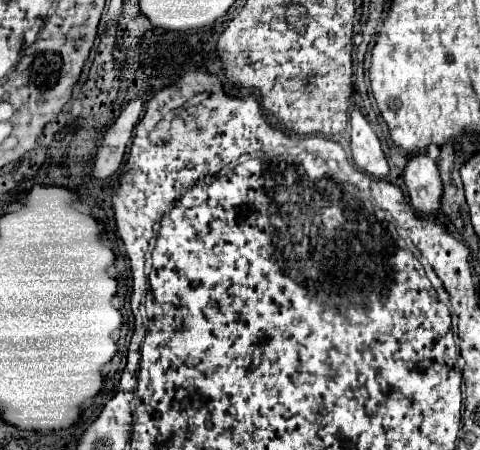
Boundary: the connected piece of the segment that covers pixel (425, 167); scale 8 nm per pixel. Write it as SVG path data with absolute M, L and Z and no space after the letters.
M417 153L409 159L403 171L411 205L417 211L439 211L441 209L441 177L437 163L425 153Z

